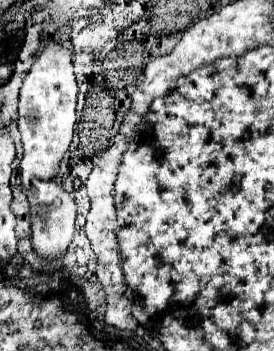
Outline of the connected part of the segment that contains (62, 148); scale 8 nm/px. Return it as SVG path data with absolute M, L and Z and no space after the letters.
M48 43L34 59L20 89L20 117L18 129L22 133L24 157L20 161L20 177L24 187L30 187L34 177L52 179L58 173L58 165L70 147L76 123L76 93L78 83L72 69L72 51L62 43Z

